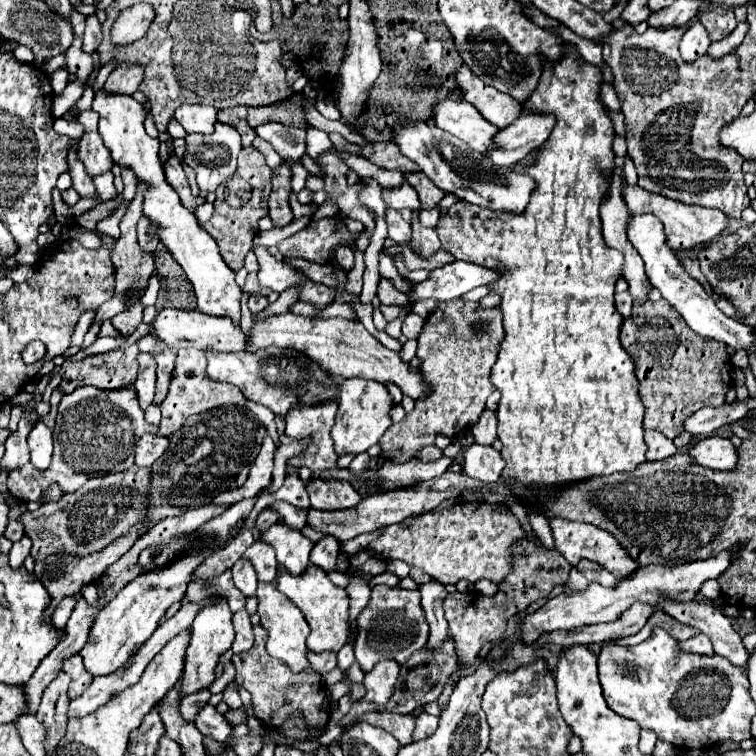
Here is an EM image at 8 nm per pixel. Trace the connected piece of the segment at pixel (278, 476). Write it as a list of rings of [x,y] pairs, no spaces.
[[[281,435],[281,445],[275,453],[275,471],[273,471],[273,483],[269,487],[269,491],[275,491],[281,487],[283,479],[285,479],[285,461],[289,457],[299,455],[303,449],[307,447],[307,439],[305,441],[297,441],[297,439],[287,439],[287,435]]]

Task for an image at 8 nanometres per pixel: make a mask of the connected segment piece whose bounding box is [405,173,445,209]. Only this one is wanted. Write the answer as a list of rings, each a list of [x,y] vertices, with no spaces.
[[[409,173],[409,175],[405,175],[405,179],[407,179],[409,185],[413,185],[413,189],[417,191],[423,209],[437,207],[439,201],[445,197],[445,193],[439,191],[439,187],[435,187],[435,185],[431,183],[431,179],[427,179],[423,173]]]

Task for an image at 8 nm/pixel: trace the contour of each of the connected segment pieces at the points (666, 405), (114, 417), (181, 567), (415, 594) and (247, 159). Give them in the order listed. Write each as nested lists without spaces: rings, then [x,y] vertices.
[[[665,301],[633,303],[631,317],[621,323],[619,341],[633,357],[635,375],[641,383],[639,395],[645,405],[645,429],[657,429],[665,437],[681,435],[683,421],[701,407],[719,407],[733,385],[731,357],[727,345],[695,335],[683,317]]]
[[[79,387],[79,391],[73,391],[71,395],[65,395],[59,403],[59,413],[57,413],[55,427],[53,427],[55,451],[53,451],[51,467],[47,467],[45,471],[39,471],[31,465],[17,467],[15,471],[9,473],[7,487],[9,487],[13,497],[17,497],[25,503],[27,501],[39,501],[51,485],[59,485],[59,489],[63,493],[77,491],[81,485],[85,485],[95,475],[127,471],[133,465],[133,447],[135,447],[137,439],[143,433],[155,433],[155,431],[157,431],[157,427],[151,427],[149,423],[145,423],[143,409],[137,403],[137,395],[135,395],[133,387],[119,389],[119,391],[99,391],[95,387]]]
[[[199,549],[173,561],[163,569],[155,569],[135,577],[127,587],[123,587],[123,591],[119,591],[119,595],[113,601],[109,601],[99,611],[99,615],[91,623],[87,643],[79,653],[83,657],[83,665],[93,677],[111,675],[131,661],[135,649],[139,649],[159,627],[159,619],[161,615],[165,615],[169,605],[175,601],[181,601],[181,597],[185,595],[189,577],[207,555],[209,555],[209,549]]]
[[[379,585],[371,591],[369,605],[359,615],[359,665],[367,673],[381,659],[405,663],[417,649],[425,647],[429,625],[421,609],[419,591]]]
[[[245,147],[239,153],[239,167],[235,171],[235,177],[217,191],[215,199],[215,213],[213,217],[203,225],[203,229],[217,241],[221,249],[221,257],[225,257],[225,263],[239,271],[243,267],[245,255],[251,251],[251,241],[257,235],[257,223],[261,217],[267,215],[267,199],[271,195],[271,169],[255,147]]]

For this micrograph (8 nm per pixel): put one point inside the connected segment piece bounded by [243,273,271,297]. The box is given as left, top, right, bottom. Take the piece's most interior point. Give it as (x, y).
(252, 286)

